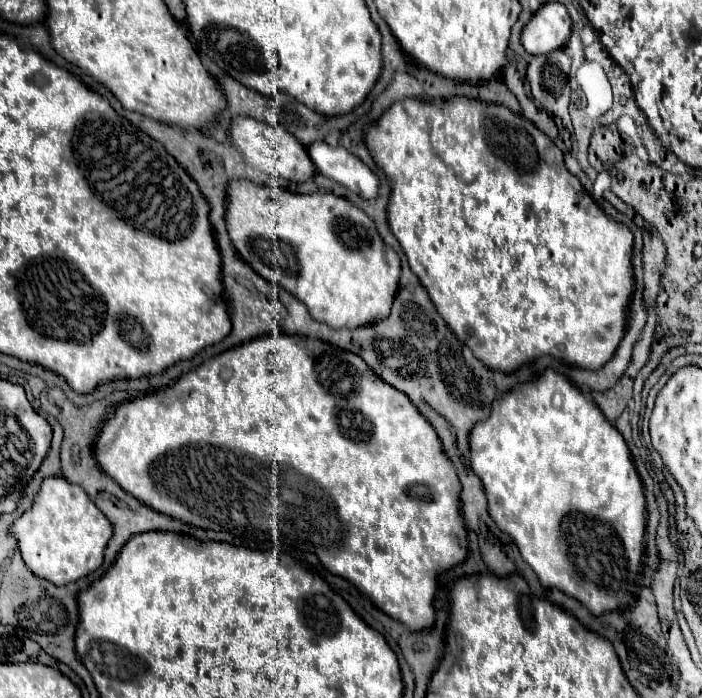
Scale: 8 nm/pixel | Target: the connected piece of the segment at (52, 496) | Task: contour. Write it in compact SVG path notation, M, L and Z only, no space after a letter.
M47 477L47 479L43 479L39 491L35 493L33 505L9 527L9 533L11 533L11 537L15 537L21 557L35 577L47 579L55 585L67 585L67 583L73 583L79 577L85 577L87 573L95 571L103 563L103 551L105 551L113 531L111 531L111 523L107 521L107 517L103 517L103 513L99 513L95 503L87 497L87 493L81 487L71 485L63 477Z

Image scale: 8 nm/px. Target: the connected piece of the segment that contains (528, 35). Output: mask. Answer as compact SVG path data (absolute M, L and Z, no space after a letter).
M545 3L521 31L521 45L531 55L559 49L571 35L571 19L563 3Z

